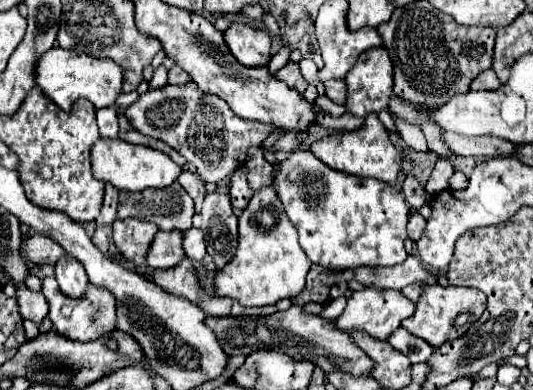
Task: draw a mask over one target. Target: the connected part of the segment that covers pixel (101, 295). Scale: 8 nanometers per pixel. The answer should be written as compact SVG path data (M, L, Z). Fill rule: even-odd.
M44 277L42 293L46 295L46 301L50 305L48 317L52 319L54 329L64 337L70 337L74 341L94 341L116 331L116 297L112 297L108 289L100 289L88 283L86 293L82 297L70 299L58 289L58 281L54 281L54 277Z

